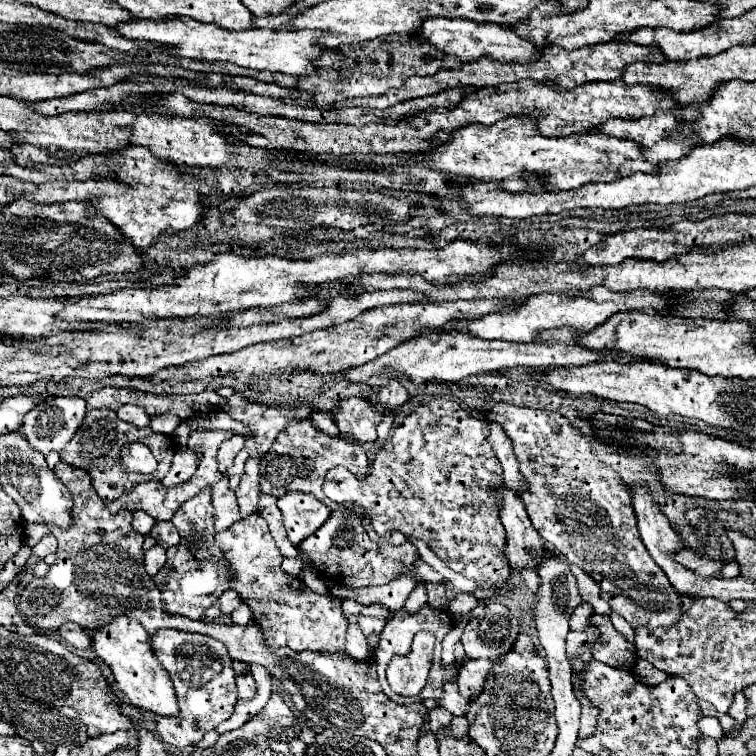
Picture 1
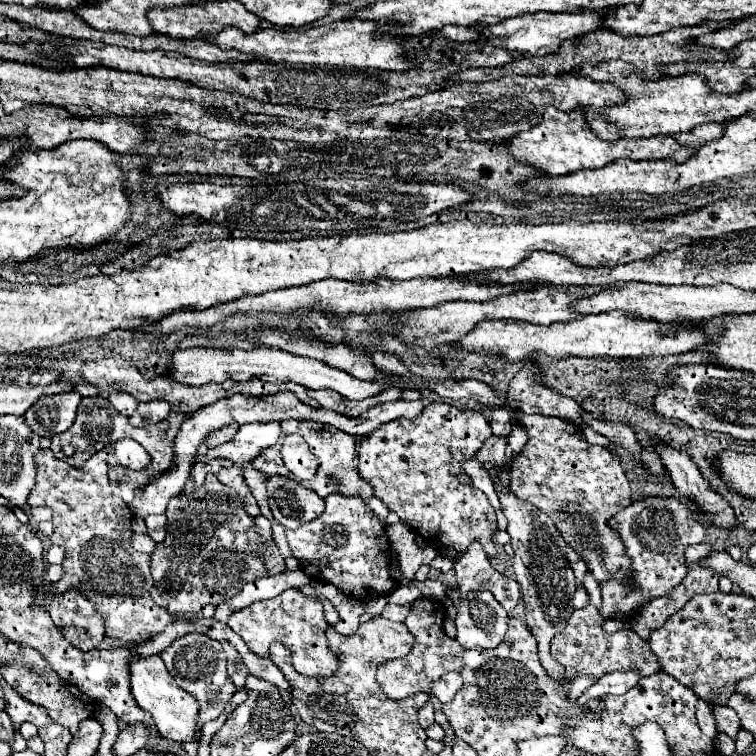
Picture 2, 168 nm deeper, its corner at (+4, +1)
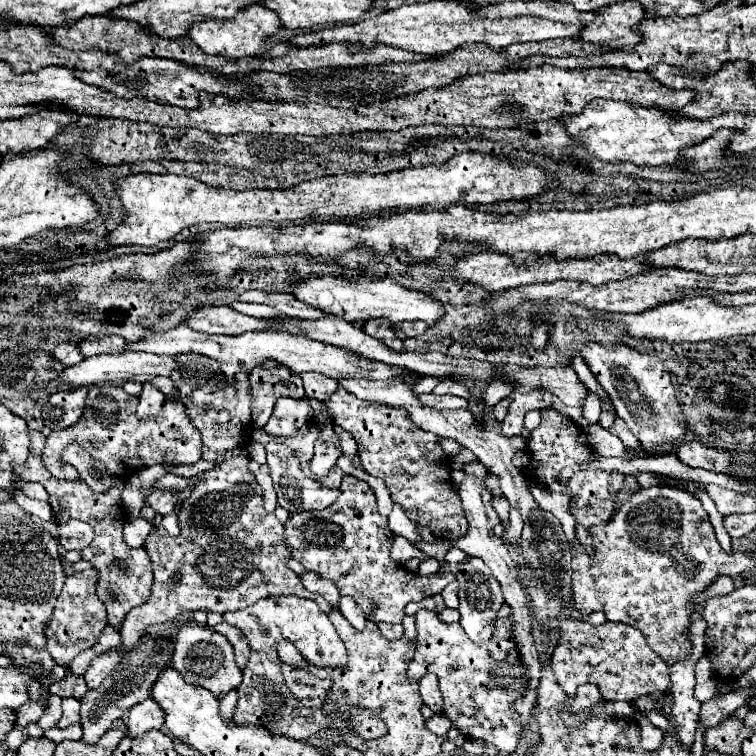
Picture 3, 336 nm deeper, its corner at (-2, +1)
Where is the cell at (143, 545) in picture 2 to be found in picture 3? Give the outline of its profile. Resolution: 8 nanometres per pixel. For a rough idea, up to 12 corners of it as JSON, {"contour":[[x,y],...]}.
{"contour":[[126,519],[124,541],[142,547],[154,525],[146,519]]}

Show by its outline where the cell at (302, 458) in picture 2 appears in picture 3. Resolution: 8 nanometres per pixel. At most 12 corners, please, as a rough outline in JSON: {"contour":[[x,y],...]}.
{"contour":[[316,415],[320,439],[310,461],[316,477],[326,477],[340,457],[338,437],[328,417]]}

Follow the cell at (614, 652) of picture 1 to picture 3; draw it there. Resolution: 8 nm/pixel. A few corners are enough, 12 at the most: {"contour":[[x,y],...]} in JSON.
{"contour":[[560,623],[551,656],[569,696],[628,701],[670,687],[638,629]]}

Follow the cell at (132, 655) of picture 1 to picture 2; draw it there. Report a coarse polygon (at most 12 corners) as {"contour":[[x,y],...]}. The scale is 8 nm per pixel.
{"contour":[[160,655],[134,657],[132,695],[162,737],[200,739],[198,701]]}

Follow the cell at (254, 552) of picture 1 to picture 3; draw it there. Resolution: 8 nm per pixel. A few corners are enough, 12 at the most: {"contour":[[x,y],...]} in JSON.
{"contour":[[266,597],[224,613],[250,641],[236,725],[308,739],[330,729],[286,687],[276,646],[318,668],[347,652],[312,599]]}

